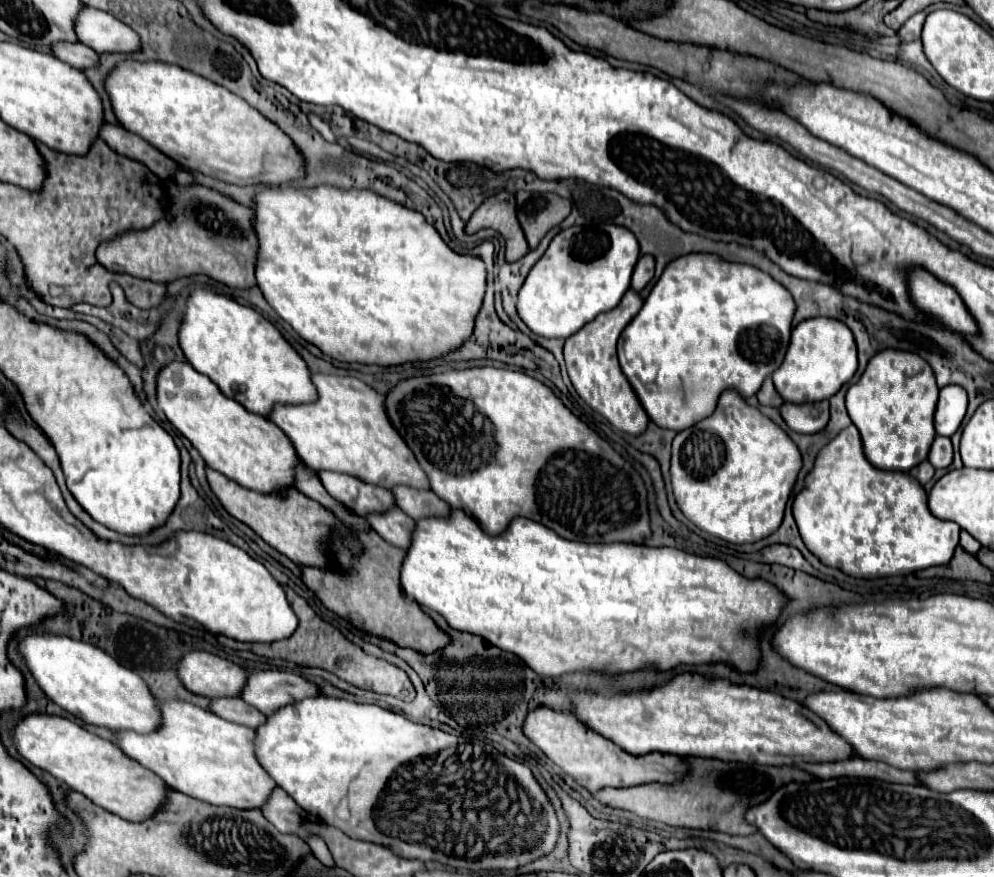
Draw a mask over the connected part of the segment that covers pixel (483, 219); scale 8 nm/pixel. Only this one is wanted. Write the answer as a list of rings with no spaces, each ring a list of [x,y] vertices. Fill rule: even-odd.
[[[501,191],[485,199],[481,207],[467,221],[465,231],[471,235],[483,227],[491,227],[505,237],[507,261],[517,261],[529,251],[523,229],[515,215],[515,195],[511,195],[509,191]]]

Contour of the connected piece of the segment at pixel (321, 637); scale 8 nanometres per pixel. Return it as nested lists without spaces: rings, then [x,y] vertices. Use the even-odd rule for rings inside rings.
[[[285,585],[285,593],[287,593],[287,599],[289,599],[289,605],[293,607],[297,619],[299,619],[299,625],[295,629],[295,633],[289,637],[289,639],[283,639],[283,641],[275,641],[275,643],[237,643],[225,635],[217,635],[217,641],[221,645],[227,645],[227,647],[235,647],[235,649],[249,649],[253,653],[257,653],[257,645],[259,645],[259,655],[263,657],[269,657],[269,659],[287,659],[287,661],[293,661],[297,665],[303,665],[303,667],[319,667],[319,669],[325,669],[329,673],[335,673],[337,677],[345,679],[347,683],[359,687],[359,689],[367,689],[367,691],[373,691],[373,693],[381,693],[381,695],[393,695],[393,697],[399,697],[403,701],[411,701],[415,699],[415,689],[407,677],[405,671],[401,671],[399,667],[383,661],[383,659],[377,659],[373,655],[367,655],[361,647],[357,647],[355,643],[351,643],[339,629],[335,629],[331,623],[323,621],[309,605],[303,597],[299,597],[291,587]]]

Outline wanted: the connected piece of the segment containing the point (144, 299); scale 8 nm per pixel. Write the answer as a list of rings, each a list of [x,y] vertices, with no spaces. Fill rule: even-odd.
[[[119,275],[119,285],[123,287],[127,299],[139,307],[139,309],[153,309],[163,303],[167,297],[165,285],[151,283],[151,281],[141,281],[131,275]]]

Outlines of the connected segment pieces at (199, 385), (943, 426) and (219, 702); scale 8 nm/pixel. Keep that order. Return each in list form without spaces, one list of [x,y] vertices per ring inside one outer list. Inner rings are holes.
[[[173,361],[159,373],[157,403],[173,427],[201,453],[209,469],[215,469],[257,493],[271,493],[271,489],[279,489],[279,485],[287,485],[287,489],[295,487],[291,485],[291,481],[295,481],[295,465],[301,465],[303,461],[295,453],[291,441],[287,441],[285,433],[265,417],[249,413],[237,401],[225,397],[191,365]]]
[[[947,385],[939,393],[939,403],[935,411],[935,429],[937,435],[951,437],[967,411],[967,391],[959,385]]]
[[[223,697],[223,699],[211,699],[211,711],[215,711],[219,717],[257,729],[265,723],[265,715],[259,713],[259,709],[251,709],[243,699],[237,697]]]

